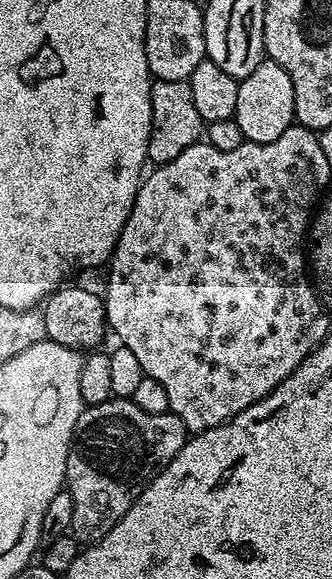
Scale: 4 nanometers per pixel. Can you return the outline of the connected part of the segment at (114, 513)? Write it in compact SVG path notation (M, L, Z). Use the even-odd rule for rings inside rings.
M112 399L84 408L77 419L73 439L67 456L66 492L73 499L73 519L70 532L82 543L94 543L101 540L129 511L129 507L138 497L143 496L146 487L159 470L164 469L174 457L179 456L181 447L189 434L185 423L177 419L170 411L161 415L149 415L141 411L129 399Z

